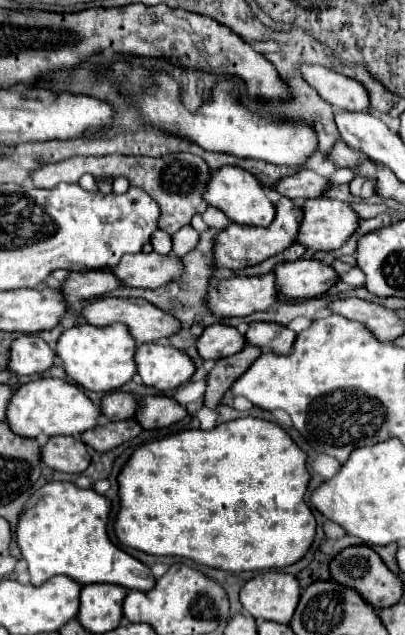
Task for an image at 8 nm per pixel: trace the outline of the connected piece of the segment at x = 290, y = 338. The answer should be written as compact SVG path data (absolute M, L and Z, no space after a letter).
M251 323L245 339L263 351L273 351L277 355L287 355L293 349L295 333L283 325L275 323Z

